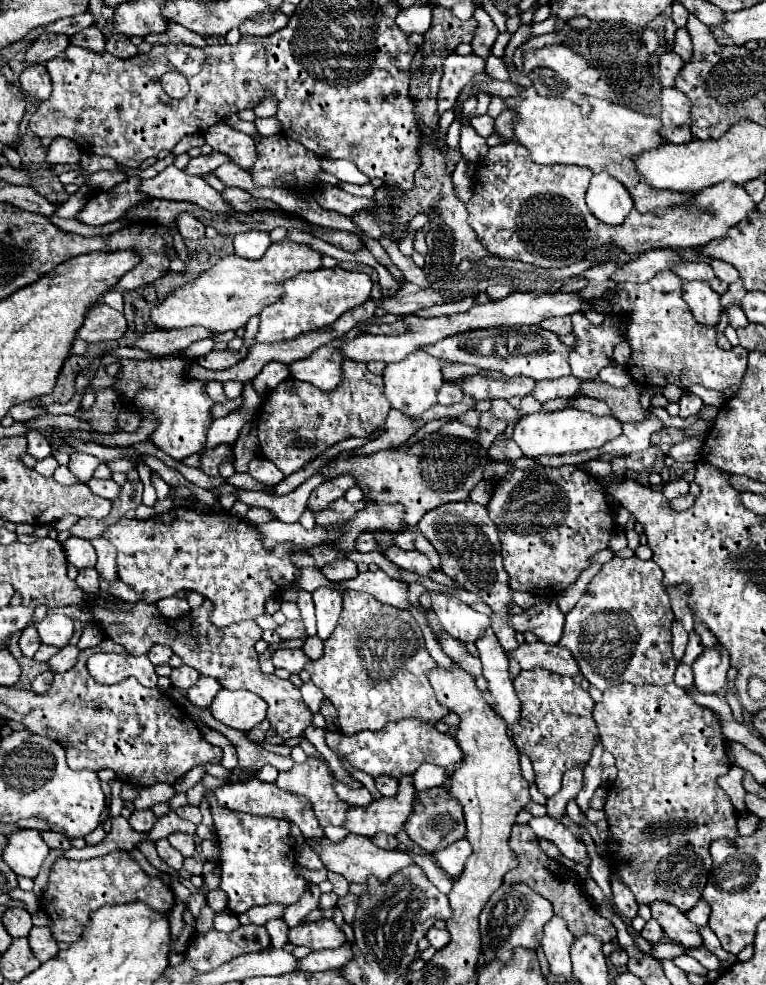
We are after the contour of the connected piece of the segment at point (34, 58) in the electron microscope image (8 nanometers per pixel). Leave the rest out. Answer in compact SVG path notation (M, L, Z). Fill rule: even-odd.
M47 33L41 39L37 39L25 53L25 63L47 63L49 59L55 59L61 51L65 51L69 45L69 37L59 33Z

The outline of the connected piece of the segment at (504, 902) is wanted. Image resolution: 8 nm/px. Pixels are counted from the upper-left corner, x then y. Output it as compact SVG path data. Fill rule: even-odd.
M503 883L487 901L483 907L481 917L481 959L487 963L491 959L509 961L515 947L539 947L543 925L553 917L551 903L537 895L531 887L519 883L519 885L507 885Z

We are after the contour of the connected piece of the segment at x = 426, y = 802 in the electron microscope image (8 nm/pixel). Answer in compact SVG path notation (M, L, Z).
M431 787L417 793L413 801L413 811L405 821L405 833L413 843L417 843L425 851L437 851L441 847L449 847L457 839L465 837L465 819L461 803L445 789L445 787Z

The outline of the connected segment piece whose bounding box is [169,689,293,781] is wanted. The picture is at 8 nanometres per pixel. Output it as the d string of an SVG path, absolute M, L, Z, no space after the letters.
M171 689L169 694L171 699L177 704L186 708L190 716L195 719L203 719L208 727L221 732L233 745L237 745L237 757L239 757L239 765L237 765L239 777L237 777L237 781L247 781L247 779L255 777L255 775L263 769L263 765L273 765L273 767L277 767L279 771L287 771L287 769L293 767L293 759L291 759L291 757L275 755L275 753L263 749L263 747L259 747L259 745L247 741L245 733L231 729L220 721L217 721L212 716L209 708L199 708L193 705L175 690Z

